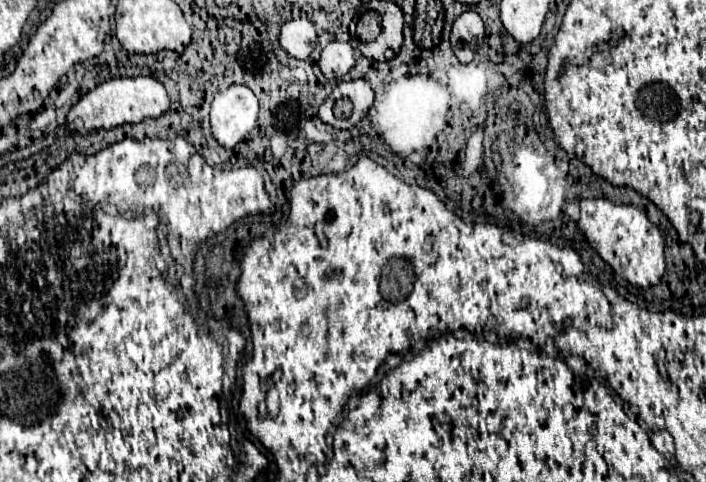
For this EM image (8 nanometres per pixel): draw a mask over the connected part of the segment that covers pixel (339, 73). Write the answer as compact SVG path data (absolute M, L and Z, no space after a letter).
M330 41L320 53L320 71L328 81L342 79L354 65L354 49L350 43Z

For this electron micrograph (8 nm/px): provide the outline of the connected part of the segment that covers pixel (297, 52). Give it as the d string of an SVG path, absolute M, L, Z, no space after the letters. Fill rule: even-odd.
M292 19L280 29L280 47L294 59L308 59L316 45L316 29L308 19Z

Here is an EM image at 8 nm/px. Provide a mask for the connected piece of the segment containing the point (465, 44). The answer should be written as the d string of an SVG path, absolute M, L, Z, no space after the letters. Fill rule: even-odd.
M466 11L454 21L452 35L450 35L452 51L460 59L460 63L470 63L472 61L472 57L474 57L472 39L474 37L478 41L484 39L484 23L482 23L482 19L476 11Z

